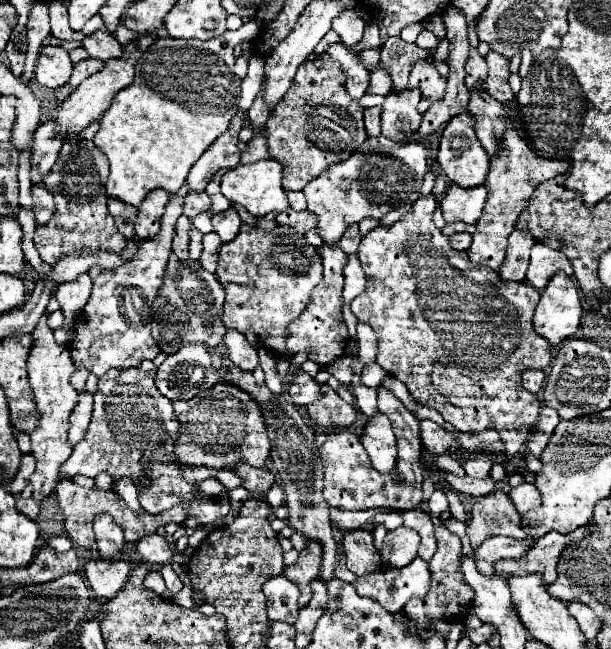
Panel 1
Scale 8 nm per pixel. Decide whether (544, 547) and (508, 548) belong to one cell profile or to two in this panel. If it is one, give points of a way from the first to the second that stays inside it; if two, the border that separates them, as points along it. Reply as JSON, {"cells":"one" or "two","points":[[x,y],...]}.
{"cells":"two","points":[[494,574],[493,565],[498,560],[517,559],[517,557],[523,556],[525,551],[529,549],[529,545],[533,543],[533,539]]}

